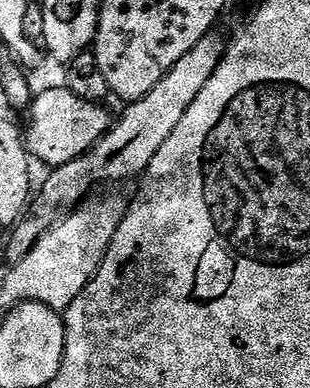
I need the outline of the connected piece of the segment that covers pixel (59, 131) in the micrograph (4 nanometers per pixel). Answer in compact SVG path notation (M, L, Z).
M65 85L51 87L34 96L29 114L26 116L25 142L27 150L36 160L47 163L48 168L60 167L87 151L95 150L103 136L111 130L113 115L106 111L103 103L90 103Z

